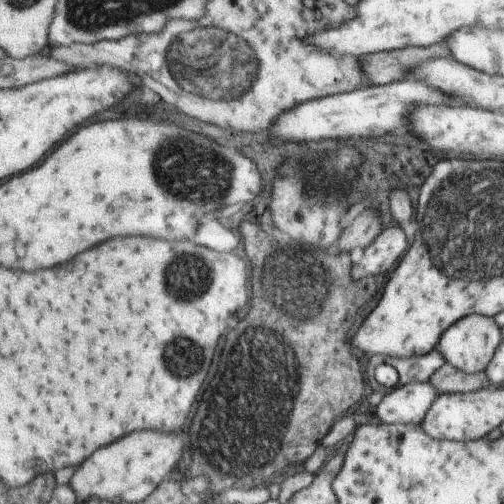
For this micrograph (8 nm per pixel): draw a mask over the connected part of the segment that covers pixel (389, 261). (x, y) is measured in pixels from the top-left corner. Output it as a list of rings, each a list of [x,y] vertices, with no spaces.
[[[392,223],[384,229],[365,249],[358,264],[351,268],[354,280],[376,277],[392,270],[408,250],[404,229]]]

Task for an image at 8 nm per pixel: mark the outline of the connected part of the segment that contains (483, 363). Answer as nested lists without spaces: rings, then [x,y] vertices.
[[[471,314],[470,316],[456,322],[446,329],[441,337],[440,344],[436,348],[454,368],[467,372],[468,374],[484,371],[489,366],[489,362],[496,356],[497,349],[503,341],[500,327],[494,321],[494,317],[487,317],[481,314]]]

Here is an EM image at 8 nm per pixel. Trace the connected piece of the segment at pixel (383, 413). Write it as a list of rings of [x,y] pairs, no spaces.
[[[428,381],[400,384],[384,395],[374,413],[380,424],[421,425],[437,396],[436,387]]]

